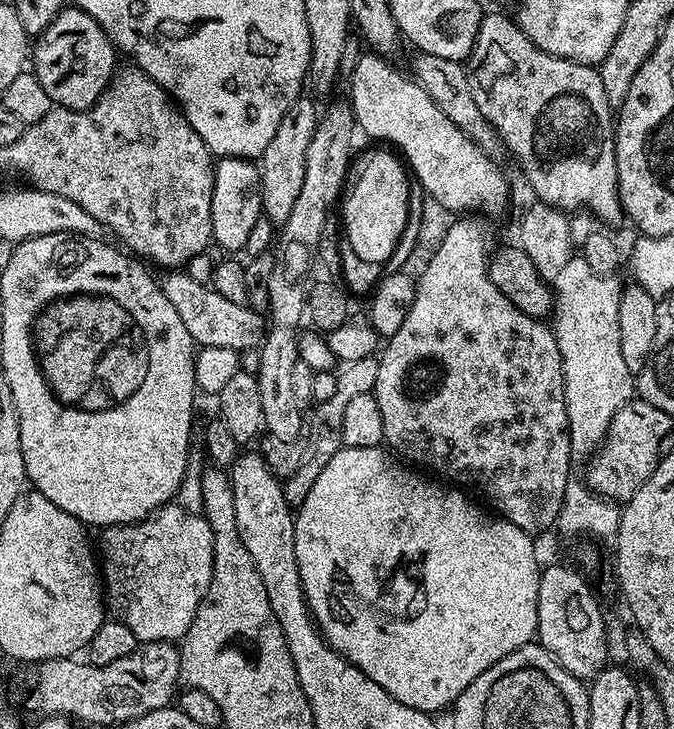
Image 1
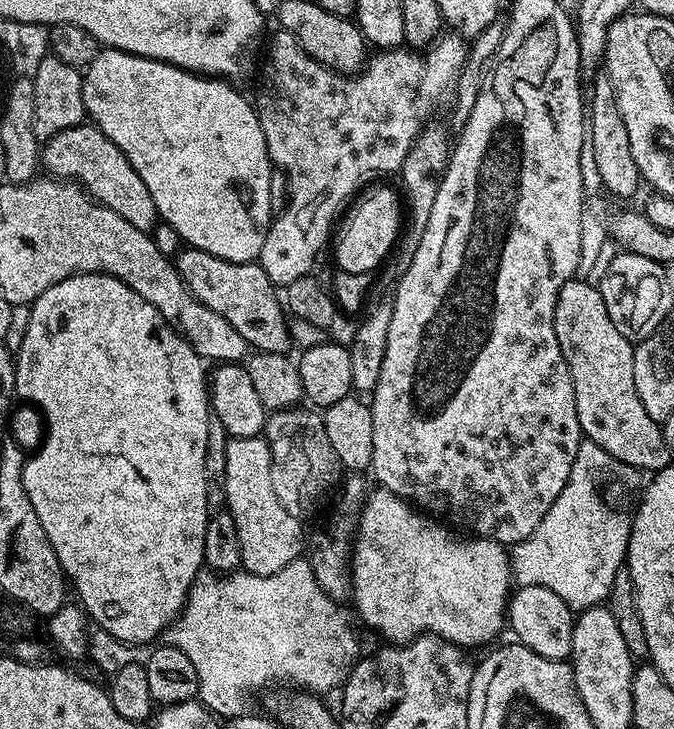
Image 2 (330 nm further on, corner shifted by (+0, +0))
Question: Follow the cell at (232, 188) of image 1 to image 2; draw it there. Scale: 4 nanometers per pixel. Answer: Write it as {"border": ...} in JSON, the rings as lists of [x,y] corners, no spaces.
{"border":[[[101,47],[95,58],[83,69],[82,75],[82,102],[87,119],[96,125],[106,138],[110,138],[115,146],[129,159],[130,165],[138,172],[150,195],[154,198],[154,206],[161,221],[168,223],[180,235],[185,245],[206,250],[206,254],[214,254],[223,260],[230,262],[242,262],[251,264],[259,257],[262,250],[262,242],[266,242],[268,228],[272,225],[274,215],[270,208],[270,178],[274,171],[272,160],[266,150],[266,138],[262,134],[262,122],[256,113],[255,103],[248,100],[239,92],[235,83],[219,79],[215,76],[201,76],[199,72],[188,72],[185,68],[179,68],[168,64],[165,60],[151,60],[145,56],[135,56],[129,52],[123,52],[117,48]]]}

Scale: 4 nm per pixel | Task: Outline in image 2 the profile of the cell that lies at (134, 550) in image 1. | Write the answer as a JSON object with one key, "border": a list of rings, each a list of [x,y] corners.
{"border":[[[263,435],[229,439],[226,446],[226,500],[230,502],[234,526],[238,526],[238,546],[242,550],[240,562],[243,571],[263,576],[278,574],[302,552],[301,517],[288,512],[274,494],[271,466],[271,448]]]}

